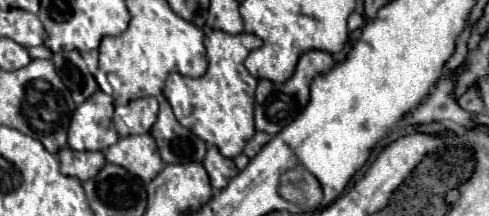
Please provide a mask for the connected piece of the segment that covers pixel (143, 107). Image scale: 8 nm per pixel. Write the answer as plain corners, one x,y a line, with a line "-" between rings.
156,97
134,99
128,105
120,105
114,111
114,127
120,137
128,135
144,135
152,129
158,117
158,101

